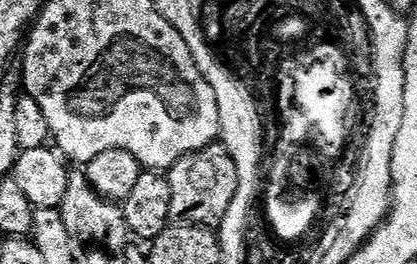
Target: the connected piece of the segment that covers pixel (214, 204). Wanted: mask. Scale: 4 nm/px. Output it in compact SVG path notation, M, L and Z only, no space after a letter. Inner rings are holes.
M221 142L211 143L198 152L188 152L183 158L179 158L173 167L168 169L167 179L170 190L170 217L186 224L208 225L209 219L216 214L217 207L221 204L221 191L226 188L229 194L233 194L237 190L236 167Z

